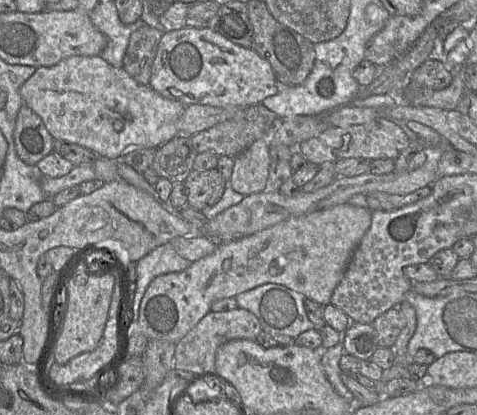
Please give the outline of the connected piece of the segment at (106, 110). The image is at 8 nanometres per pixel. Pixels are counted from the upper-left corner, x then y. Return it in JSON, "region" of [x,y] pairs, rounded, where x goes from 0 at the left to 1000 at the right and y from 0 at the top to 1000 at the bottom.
{"region":[[[151,135],[128,145],[107,161],[80,161],[71,178],[42,210],[42,229],[48,248],[86,282],[99,313],[113,335],[170,349],[197,364],[205,378],[229,383],[247,383],[258,366],[273,357],[333,357],[338,349],[373,328],[371,292],[382,280],[390,258],[377,246],[340,231],[314,205],[291,202],[258,164],[239,161],[210,135]]]}

